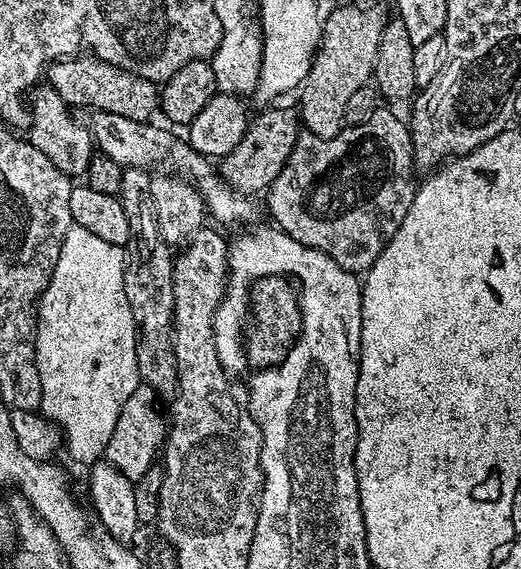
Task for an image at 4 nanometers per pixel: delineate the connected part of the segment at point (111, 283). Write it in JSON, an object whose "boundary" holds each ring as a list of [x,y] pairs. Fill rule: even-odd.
{"boundary":[[[71,227],[66,238],[60,247],[58,262],[52,271],[50,282],[46,290],[40,296],[40,302],[36,310],[36,365],[38,374],[42,378],[42,398],[40,399],[39,411],[47,416],[62,433],[63,443],[66,445],[66,452],[73,456],[83,466],[91,466],[104,455],[104,448],[110,442],[110,434],[114,434],[114,425],[118,423],[118,414],[122,414],[122,406],[126,406],[126,398],[134,394],[134,390],[142,383],[140,371],[136,365],[136,323],[134,314],[130,314],[130,302],[126,302],[126,290],[124,289],[124,262],[126,252],[119,244],[111,244],[90,230],[82,230],[78,227]]]}

